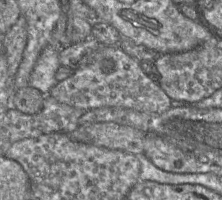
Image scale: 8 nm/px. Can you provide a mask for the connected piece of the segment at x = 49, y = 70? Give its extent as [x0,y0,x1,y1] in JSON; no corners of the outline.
[29,45,61,95]

